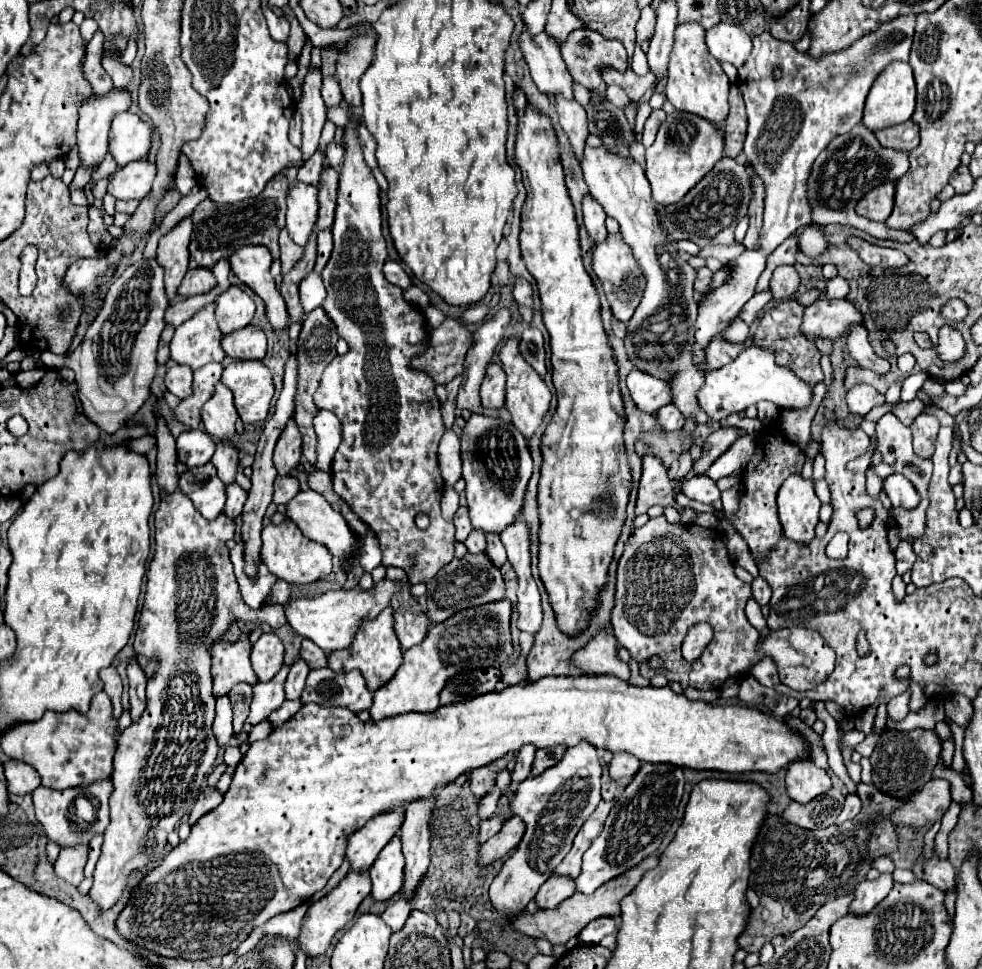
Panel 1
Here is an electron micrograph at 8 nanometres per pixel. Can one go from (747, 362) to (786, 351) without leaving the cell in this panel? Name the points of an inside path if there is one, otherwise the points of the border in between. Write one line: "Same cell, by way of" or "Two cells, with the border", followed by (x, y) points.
Two cells, with the border (753, 346), (772, 350), (776, 354), (776, 363), (778, 365), (790, 368), (801, 380), (806, 381), (813, 388)

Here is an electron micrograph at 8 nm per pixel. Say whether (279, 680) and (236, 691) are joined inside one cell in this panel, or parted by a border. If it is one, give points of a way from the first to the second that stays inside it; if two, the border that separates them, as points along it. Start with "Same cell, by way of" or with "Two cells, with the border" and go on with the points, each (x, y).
Two cells, with the border (242, 731), (243, 724), (245, 724), (250, 714), (250, 705), (253, 699), (253, 687)

